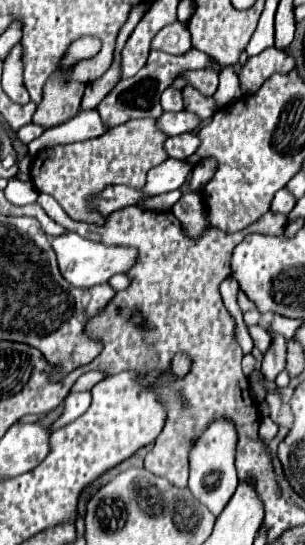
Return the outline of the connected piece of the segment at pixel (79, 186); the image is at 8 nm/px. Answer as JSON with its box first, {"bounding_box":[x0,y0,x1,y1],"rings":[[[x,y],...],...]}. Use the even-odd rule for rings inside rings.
{"bounding_box":[31,119,167,221],"rings":[[[131,119],[123,125],[111,127],[97,139],[57,145],[37,153],[31,165],[31,181],[39,193],[55,197],[65,213],[79,221],[79,209],[85,209],[85,199],[101,191],[103,185],[121,183],[141,189],[147,171],[167,159],[167,153],[163,151],[165,139],[167,135],[155,127],[155,119]]]}

